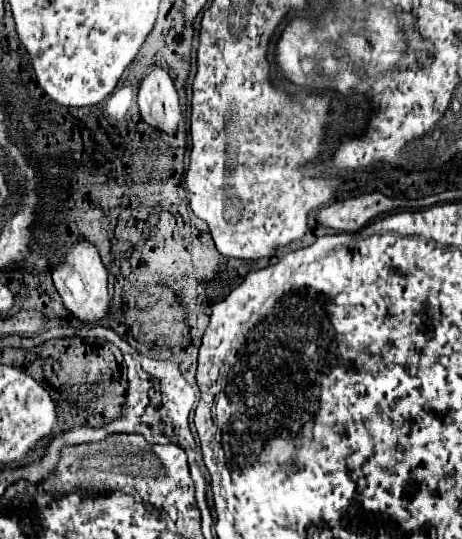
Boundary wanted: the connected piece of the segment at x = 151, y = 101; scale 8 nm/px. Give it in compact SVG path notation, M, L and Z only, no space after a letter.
M152 69L142 79L138 107L146 125L168 135L176 133L182 119L182 109L174 83L164 69Z

